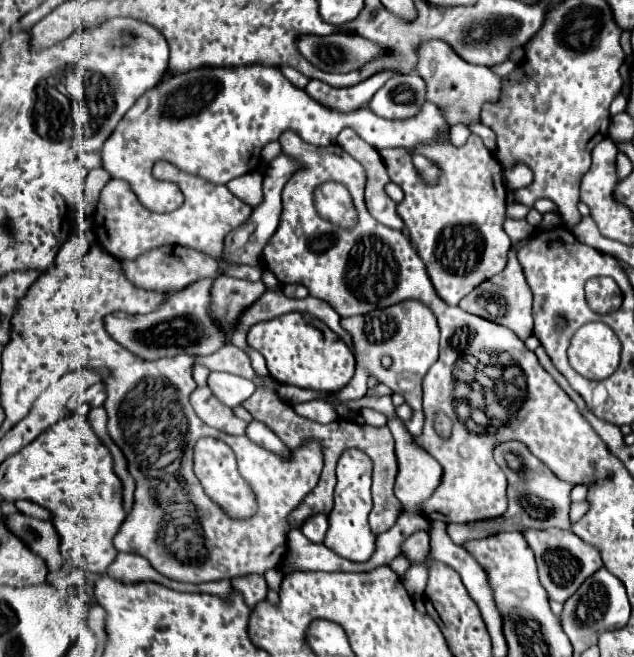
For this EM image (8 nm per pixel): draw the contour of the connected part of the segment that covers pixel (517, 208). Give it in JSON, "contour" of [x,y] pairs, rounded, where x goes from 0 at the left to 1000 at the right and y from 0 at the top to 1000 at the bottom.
{"contour":[[[812,307],[798,315],[798,329],[809,333],[826,333],[834,324],[838,317]]]}

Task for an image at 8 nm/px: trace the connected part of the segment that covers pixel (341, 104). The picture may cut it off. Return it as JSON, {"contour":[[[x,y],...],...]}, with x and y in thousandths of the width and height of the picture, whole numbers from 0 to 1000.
{"contour":[[[614,108],[595,111],[595,114],[588,114],[560,131],[547,132],[547,135],[528,135],[509,123],[491,120],[481,135],[506,160],[516,160],[522,166],[535,166],[535,169],[547,172],[547,169],[560,169],[566,163],[576,163],[585,154],[585,148],[595,142],[595,135],[604,132],[604,126],[617,114],[620,111],[614,111]]]}

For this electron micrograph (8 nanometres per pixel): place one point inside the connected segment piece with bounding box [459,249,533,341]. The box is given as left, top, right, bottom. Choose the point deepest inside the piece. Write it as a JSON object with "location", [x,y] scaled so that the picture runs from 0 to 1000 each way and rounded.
{"location":[797,455]}

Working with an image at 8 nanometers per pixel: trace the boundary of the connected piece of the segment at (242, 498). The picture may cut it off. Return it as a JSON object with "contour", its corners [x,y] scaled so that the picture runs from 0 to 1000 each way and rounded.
{"contour":[[[317,665],[308,674],[308,686],[304,686],[304,717],[308,717],[311,729],[317,732],[330,760],[336,766],[342,766],[364,790],[390,790],[405,778],[402,753],[396,747],[393,735],[377,723],[371,693],[368,693],[364,680],[358,680],[358,674],[336,668],[336,665]]]}

